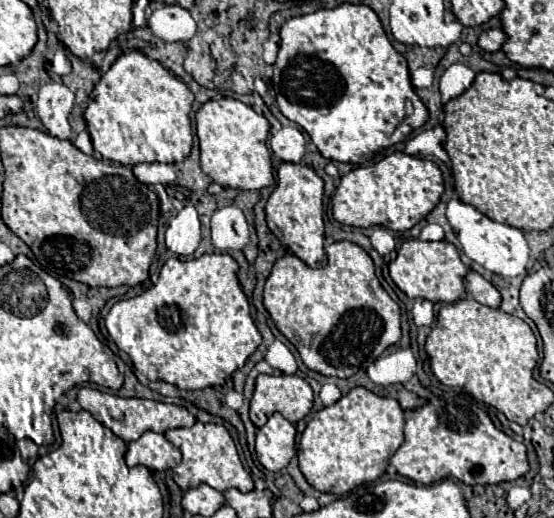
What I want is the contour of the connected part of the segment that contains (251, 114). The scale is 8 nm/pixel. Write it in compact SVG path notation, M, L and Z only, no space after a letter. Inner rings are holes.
M234 97L210 99L196 113L196 135L200 141L200 167L214 181L234 189L262 189L272 185L272 163L266 139L270 123L252 107Z

